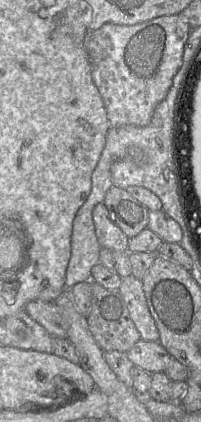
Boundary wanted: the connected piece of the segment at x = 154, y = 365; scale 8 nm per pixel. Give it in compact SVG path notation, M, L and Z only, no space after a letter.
M142 339L127 351L126 355L135 367L149 374L165 372L171 358L158 341L150 342Z

